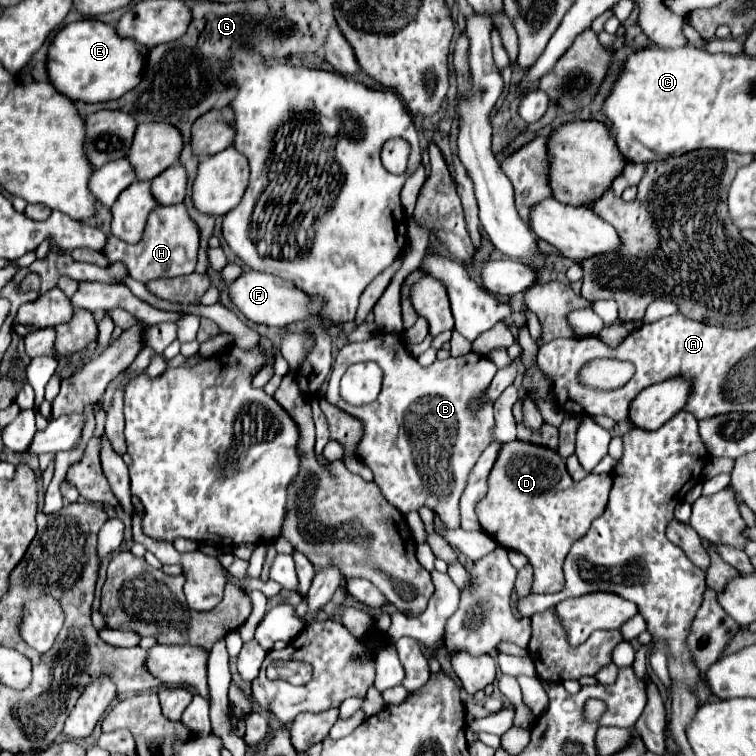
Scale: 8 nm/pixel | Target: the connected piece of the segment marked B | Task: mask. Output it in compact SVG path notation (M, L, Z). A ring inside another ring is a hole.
M378 333L364 343L346 343L338 351L325 396L338 409L362 419L364 437L358 445L358 459L372 469L374 483L386 501L404 515L426 505L438 513L446 527L458 529L460 491L472 463L490 445L488 431L494 419L490 403L484 403L478 411L472 411L470 405L484 395L490 381L492 361L484 355L468 353L420 367L400 341L400 335ZM360 361L378 363L384 371L384 381L374 403L352 407L340 396L340 380L350 365Z

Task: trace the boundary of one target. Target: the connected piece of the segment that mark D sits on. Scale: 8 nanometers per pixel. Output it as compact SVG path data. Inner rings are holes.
M524 441L502 443L488 475L488 493L476 503L476 515L498 545L528 557L534 567L534 593L556 593L564 587L562 563L572 543L604 513L610 487L612 475L608 473L590 473L586 479L574 481L556 449Z

